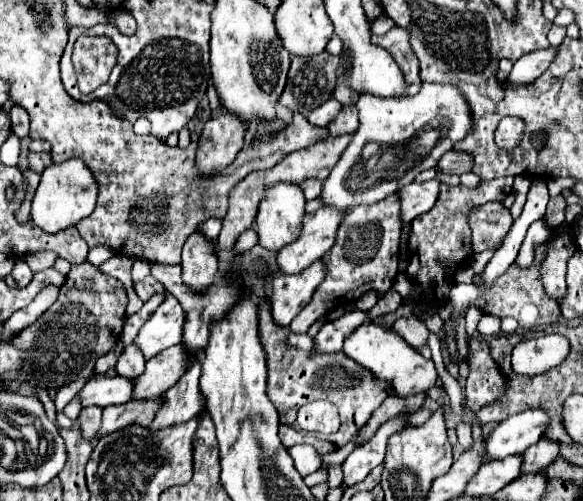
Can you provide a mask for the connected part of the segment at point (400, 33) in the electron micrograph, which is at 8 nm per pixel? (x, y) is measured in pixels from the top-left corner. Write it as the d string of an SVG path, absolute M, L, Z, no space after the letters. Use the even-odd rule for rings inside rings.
M394 27L386 35L374 39L378 45L390 51L390 55L396 59L400 69L406 75L408 83L420 83L420 63L410 47L410 35L404 27Z

